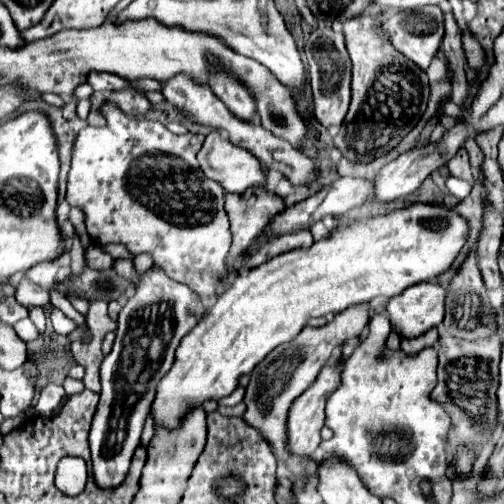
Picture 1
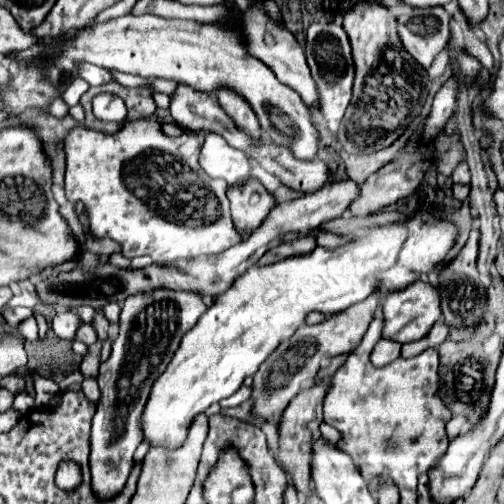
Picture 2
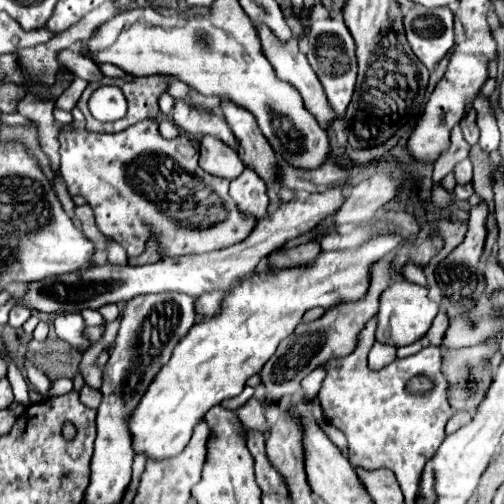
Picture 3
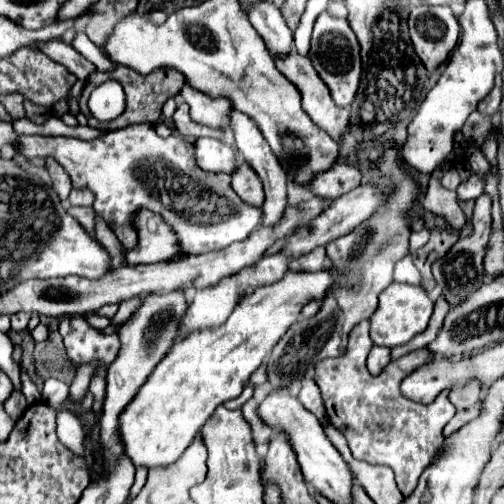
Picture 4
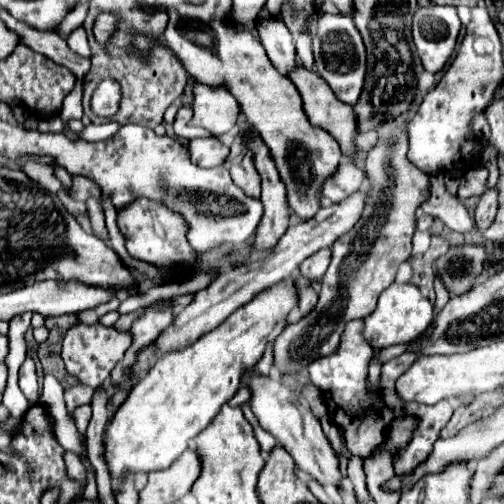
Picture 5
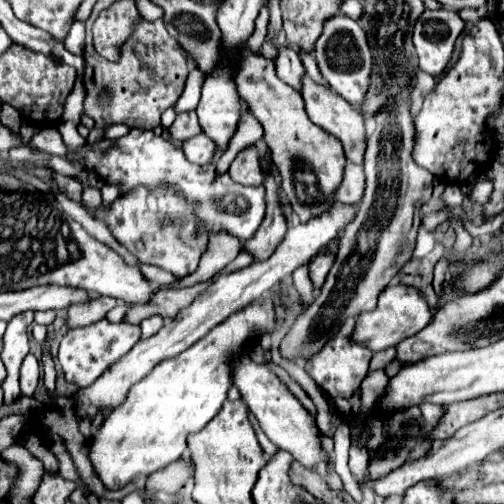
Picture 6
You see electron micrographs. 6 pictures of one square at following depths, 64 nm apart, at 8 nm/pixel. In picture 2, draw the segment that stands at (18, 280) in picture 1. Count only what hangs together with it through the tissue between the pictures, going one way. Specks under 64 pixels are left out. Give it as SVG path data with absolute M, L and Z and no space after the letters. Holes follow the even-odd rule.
M30 280L20 281L17 283L14 282L10 286L13 286L12 291L14 291L14 295L4 308L10 306L24 306L32 309L38 304L34 285Z

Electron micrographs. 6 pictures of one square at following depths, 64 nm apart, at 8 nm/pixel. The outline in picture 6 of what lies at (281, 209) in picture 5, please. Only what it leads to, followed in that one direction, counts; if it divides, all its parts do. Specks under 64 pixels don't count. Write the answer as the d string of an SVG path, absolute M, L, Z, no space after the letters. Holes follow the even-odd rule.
M266 176L264 184L266 184L266 200L268 200L266 218L256 230L256 234L244 244L244 252L248 252L254 258L254 262L262 262L268 256L272 256L276 246L284 240L284 232L286 232L286 220L282 216L276 196L276 180L272 176Z

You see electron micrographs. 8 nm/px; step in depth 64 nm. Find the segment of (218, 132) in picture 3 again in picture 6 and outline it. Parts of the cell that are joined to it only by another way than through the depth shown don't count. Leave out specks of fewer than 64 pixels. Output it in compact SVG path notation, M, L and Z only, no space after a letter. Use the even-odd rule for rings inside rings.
M184 112L184 114L178 114L174 124L168 128L168 134L174 138L174 140L186 140L186 138L192 138L196 134L200 134L200 126L198 126L198 118L196 118L196 112Z

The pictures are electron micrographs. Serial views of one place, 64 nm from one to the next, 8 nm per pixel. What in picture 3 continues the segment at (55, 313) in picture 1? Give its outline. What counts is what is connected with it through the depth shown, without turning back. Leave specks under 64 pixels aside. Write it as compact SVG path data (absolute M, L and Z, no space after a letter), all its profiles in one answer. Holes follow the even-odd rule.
M66 312L66 314L60 314L56 316L54 320L54 328L56 328L56 334L70 344L72 350L84 354L90 346L92 346L92 340L86 338L86 324L84 324L84 318L80 316L80 312Z

